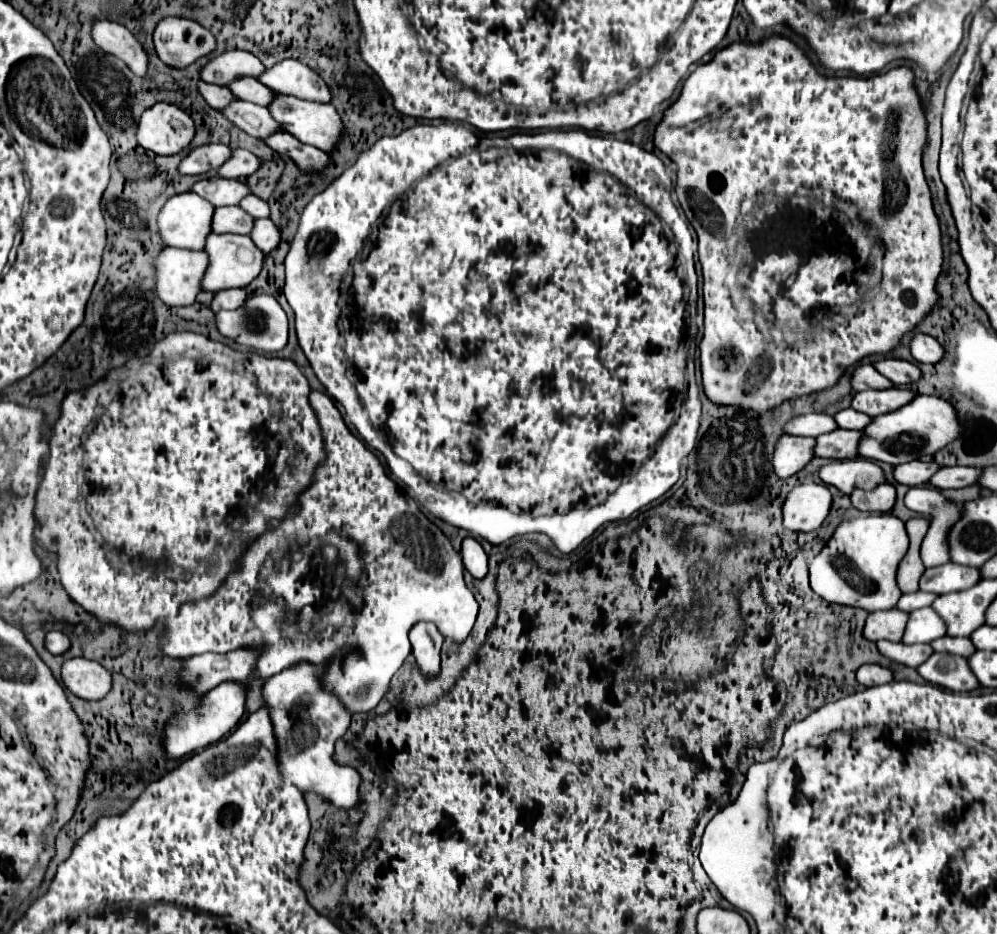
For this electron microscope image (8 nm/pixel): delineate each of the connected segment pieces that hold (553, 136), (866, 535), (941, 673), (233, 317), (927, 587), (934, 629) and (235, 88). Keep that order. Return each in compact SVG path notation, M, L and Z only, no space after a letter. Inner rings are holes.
M443 122L443 124L437 124L437 126L417 124L417 126L409 128L409 130L403 130L399 136L381 138L373 148L363 152L363 156L359 156L359 160L347 172L343 172L333 184L329 184L327 190L317 194L307 204L307 208L303 210L303 216L301 216L301 224L299 224L297 236L295 236L295 240L291 244L291 250L289 250L287 258L285 258L287 280L285 280L285 290L283 290L285 296L287 296L289 306L295 312L295 328L297 328L299 344L301 344L307 360L311 362L317 378L327 388L327 394L345 410L345 416L351 420L351 424L355 424L355 428L359 430L359 434L363 436L367 446L371 446L373 450L381 452L387 458L392 476L397 480L402 480L403 484L406 484L408 487L406 489L408 494L417 498L431 514L435 514L437 518L445 520L447 524L453 524L457 528L463 528L463 530L471 532L475 538L485 538L491 544L503 544L503 542L507 542L507 540L511 540L515 536L525 536L525 534L531 534L531 532L543 532L543 534L547 534L557 544L557 548L561 552L569 554L585 538L589 538L603 522L615 522L615 520L629 518L631 512L637 512L639 508L643 508L643 506L651 504L653 500L661 498L679 480L681 460L695 446L699 418L701 418L701 402L699 399L699 388L695 379L695 368L687 368L687 365L691 366L694 363L694 357L689 358L687 356L694 354L694 352L691 352L692 349L689 349L689 346L694 346L694 344L692 344L692 340L687 336L689 320L687 320L687 308L683 304L685 298L698 297L698 276L695 270L698 249L697 246L696 249L693 246L693 241L698 243L698 240L696 232L691 230L690 222L685 217L681 206L675 208L676 205L673 204L674 200L672 198L673 191L669 192L669 186L671 186L671 180L669 180L669 176L665 172L665 166L663 166L663 162L655 154L645 152L643 148L639 148L635 144L621 142L621 140L615 140L615 138L591 136L585 130L569 130L569 132L549 130L549 132L541 132L541 134L513 134L513 136L507 136L507 138L495 138L495 142L493 142L487 136L477 136L473 130L469 130L469 128L461 126L461 124ZM349 262L353 262L351 300L347 304L339 304L339 298L341 298L339 284L341 284L345 272L349 270ZM607 500L611 500L611 504L615 504L615 500L619 500L619 504L625 504L625 506L619 508L619 512L625 512L625 514L619 514L619 512L617 514L601 514L599 504L607 504ZM575 508L579 508L579 514L571 514Z
M869 514L839 524L833 538L811 562L811 588L827 602L863 608L867 612L891 610L901 598L897 566L907 554L909 536L905 524L891 514Z
M935 652L917 670L927 682L953 692L973 692L981 686L975 674L971 672L967 658L963 656Z
M269 294L249 296L247 304L241 310L217 312L217 328L223 336L233 338L243 346L255 348L261 352L277 352L287 344L287 314L279 306L279 302Z
M947 562L943 566L927 568L921 578L921 590L935 594L949 594L957 590L967 590L981 580L981 570L971 566L961 566L955 562Z
M921 608L911 612L907 622L907 632L903 636L905 644L917 644L917 642L933 642L935 638L941 638L947 634L947 626L943 618L933 608Z
M235 80L235 84L227 86L231 88L231 92L239 98L239 100L247 100L259 106L269 106L275 100L275 92L271 88L267 88L265 84L261 84L259 80Z

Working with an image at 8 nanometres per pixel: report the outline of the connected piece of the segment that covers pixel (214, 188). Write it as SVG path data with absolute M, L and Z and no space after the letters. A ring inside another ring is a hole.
M205 178L193 186L193 192L209 200L215 208L239 204L247 194L251 194L249 186L241 180L229 178Z

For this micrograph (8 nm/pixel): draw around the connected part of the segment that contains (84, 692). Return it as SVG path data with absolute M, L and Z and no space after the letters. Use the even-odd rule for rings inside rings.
M87 658L67 660L61 668L63 684L83 700L101 700L111 690L111 672Z

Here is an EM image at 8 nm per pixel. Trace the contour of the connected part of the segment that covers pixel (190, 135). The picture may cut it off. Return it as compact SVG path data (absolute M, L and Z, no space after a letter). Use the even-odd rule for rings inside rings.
M159 102L143 112L137 128L137 140L145 150L173 156L185 150L195 138L195 122L181 108Z

